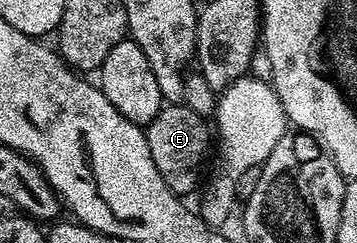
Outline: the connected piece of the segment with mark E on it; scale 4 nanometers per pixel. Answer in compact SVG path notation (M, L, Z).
M185 103L163 104L149 125L145 126L148 147L160 175L174 193L185 194L189 185L198 181L198 172L202 169L202 160L206 157L206 144L211 144L212 137L206 134L207 122L196 116Z

